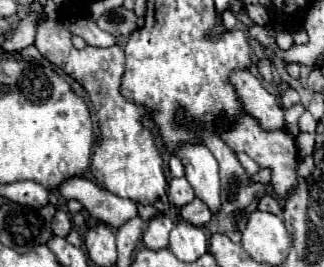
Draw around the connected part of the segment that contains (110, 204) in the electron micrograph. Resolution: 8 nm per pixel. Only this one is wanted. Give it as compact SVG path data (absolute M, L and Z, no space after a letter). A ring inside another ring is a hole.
M69 178L59 186L59 190L67 200L79 200L95 220L109 224L114 229L137 216L137 206L131 200L115 196L87 178Z

